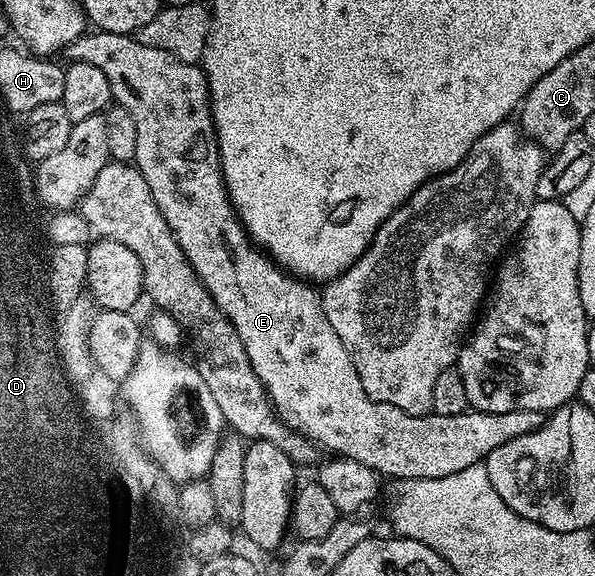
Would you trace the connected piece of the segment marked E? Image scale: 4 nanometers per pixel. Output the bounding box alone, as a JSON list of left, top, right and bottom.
[65,30,545,481]

